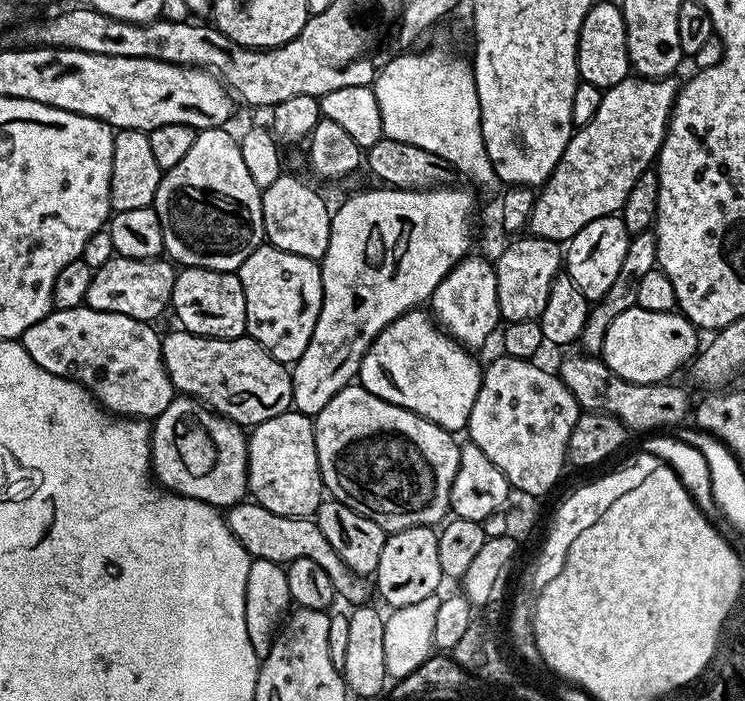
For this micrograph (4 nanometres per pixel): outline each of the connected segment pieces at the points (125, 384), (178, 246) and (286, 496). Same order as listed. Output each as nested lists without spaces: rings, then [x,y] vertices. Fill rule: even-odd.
[[[87,306],[79,308],[56,308],[48,313],[46,318],[42,318],[42,322],[34,322],[34,326],[30,326],[30,330],[26,330],[19,338],[21,344],[24,345],[26,354],[30,354],[30,358],[34,358],[34,362],[38,362],[38,366],[42,366],[42,370],[46,370],[55,376],[67,376],[69,380],[77,380],[79,384],[84,385],[93,397],[109,413],[119,414],[124,418],[139,418],[149,422],[155,421],[157,416],[162,414],[162,410],[166,410],[166,406],[170,406],[170,402],[175,400],[178,393],[175,386],[172,385],[172,379],[168,377],[168,371],[164,365],[164,355],[160,349],[161,333],[156,333],[151,323],[135,320],[126,314],[118,314],[117,312],[103,312],[102,310],[94,310]]]
[[[227,127],[197,131],[186,158],[161,175],[154,207],[162,222],[164,252],[177,265],[236,272],[265,243],[262,190],[242,162],[237,137],[228,131]]]
[[[289,410],[255,425],[248,436],[248,492],[255,503],[283,516],[315,517],[326,496],[318,466],[313,417]]]

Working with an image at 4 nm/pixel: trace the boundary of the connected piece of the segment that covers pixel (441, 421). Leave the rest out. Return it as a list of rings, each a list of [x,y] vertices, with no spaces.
[[[413,310],[390,322],[381,330],[378,338],[374,338],[360,363],[358,383],[370,394],[410,410],[448,432],[460,434],[467,429],[470,410],[474,410],[474,398],[478,398],[482,375],[481,365],[476,365],[471,355],[475,356],[465,345],[456,343],[447,332],[441,330],[427,311]]]

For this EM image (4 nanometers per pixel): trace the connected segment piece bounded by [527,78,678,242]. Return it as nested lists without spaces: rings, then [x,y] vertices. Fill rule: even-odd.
[[[629,78],[607,89],[590,122],[573,131],[548,181],[536,192],[527,231],[544,240],[567,242],[594,218],[621,211],[638,178],[653,167],[664,141],[678,84],[675,79]]]

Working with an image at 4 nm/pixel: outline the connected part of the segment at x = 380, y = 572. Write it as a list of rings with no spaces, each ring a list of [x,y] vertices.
[[[410,526],[401,532],[393,532],[382,546],[382,558],[374,573],[374,588],[389,604],[389,609],[411,606],[441,591],[440,580],[445,579],[442,562],[438,562],[440,533],[432,526]]]

